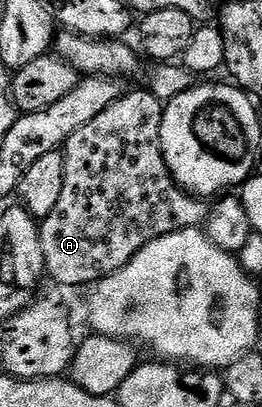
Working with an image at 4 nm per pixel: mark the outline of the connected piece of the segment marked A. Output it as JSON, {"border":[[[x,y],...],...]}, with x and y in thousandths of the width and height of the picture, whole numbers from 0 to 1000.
{"border":[[[542,214],[511,229],[466,226],[458,243],[424,253],[408,273],[378,273],[347,302],[302,312],[248,344],[248,418],[240,472],[210,518],[153,545],[164,597],[164,646],[183,688],[214,700],[351,705],[439,666],[485,656],[500,636],[561,597],[622,587],[702,563],[767,563],[786,550],[805,511],[794,491],[710,474],[630,398],[615,359],[615,305],[630,258],[565,216]]]}

